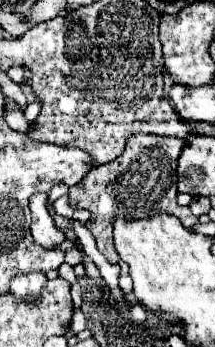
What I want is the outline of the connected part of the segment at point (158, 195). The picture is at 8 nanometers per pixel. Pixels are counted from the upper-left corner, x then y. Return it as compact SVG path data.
M132 135L128 137L128 145L120 157L114 161L96 167L86 181L68 189L70 207L72 209L88 209L92 213L92 221L88 229L96 237L96 245L100 253L112 263L120 263L112 243L112 217L148 217L154 211L164 211L182 221L186 229L192 229L198 223L198 217L192 215L188 207L180 207L176 203L176 165L182 149L188 141L180 141L174 137L152 137L152 135Z

